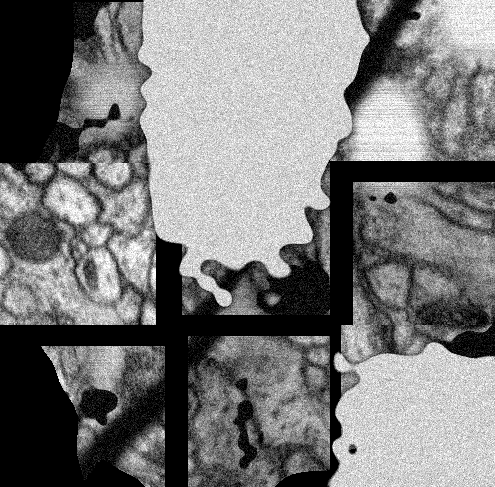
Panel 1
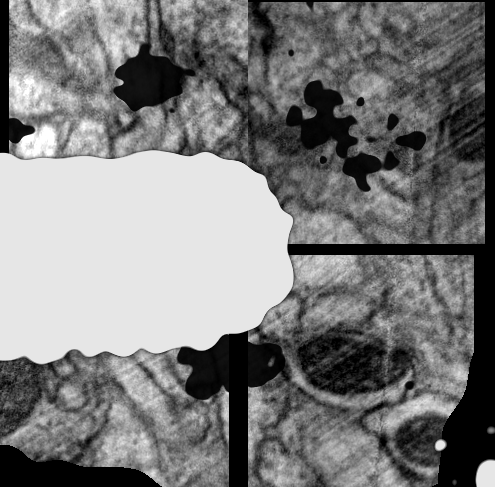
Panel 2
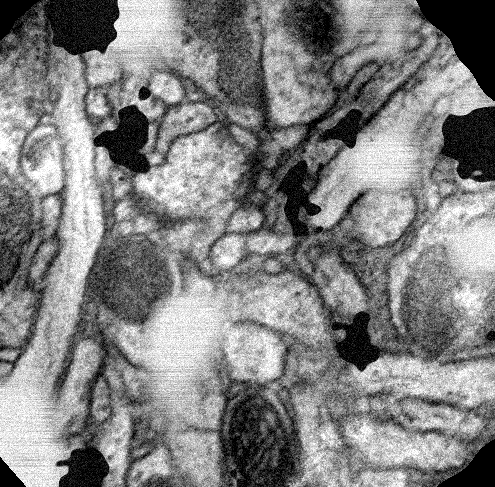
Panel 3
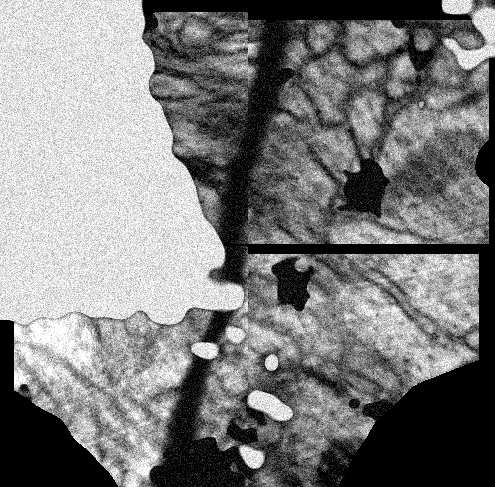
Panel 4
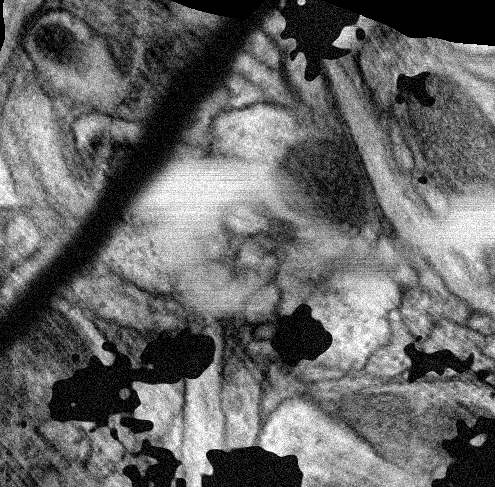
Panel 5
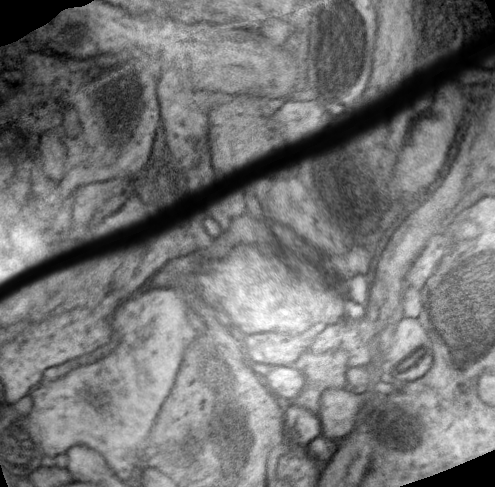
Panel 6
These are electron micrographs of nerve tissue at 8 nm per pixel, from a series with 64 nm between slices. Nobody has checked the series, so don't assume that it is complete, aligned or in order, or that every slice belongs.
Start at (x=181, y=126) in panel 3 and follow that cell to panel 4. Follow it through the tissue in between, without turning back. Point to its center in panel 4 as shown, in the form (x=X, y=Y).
(x=339, y=155)

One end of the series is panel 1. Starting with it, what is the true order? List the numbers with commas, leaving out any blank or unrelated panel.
1, 2, 4, 6, 5, 3

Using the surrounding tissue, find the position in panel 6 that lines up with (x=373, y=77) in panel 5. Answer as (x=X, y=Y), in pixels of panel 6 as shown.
(x=479, y=216)

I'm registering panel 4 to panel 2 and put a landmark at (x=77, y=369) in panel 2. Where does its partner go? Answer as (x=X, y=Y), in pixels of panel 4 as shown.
(x=225, y=53)

